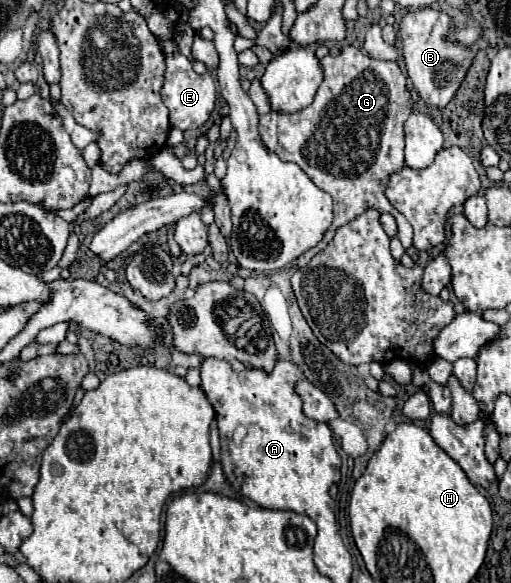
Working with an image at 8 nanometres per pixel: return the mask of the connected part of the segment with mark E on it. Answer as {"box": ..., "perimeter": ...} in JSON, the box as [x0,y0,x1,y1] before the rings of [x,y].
{"box":[162,54,216,130],"perimeter":[[[180,54],[180,56],[168,56],[166,58],[166,82],[162,86],[162,102],[170,110],[170,126],[180,130],[200,128],[210,120],[210,114],[216,104],[216,92],[214,92],[214,80],[206,74],[196,74],[192,70],[192,64]]]}

